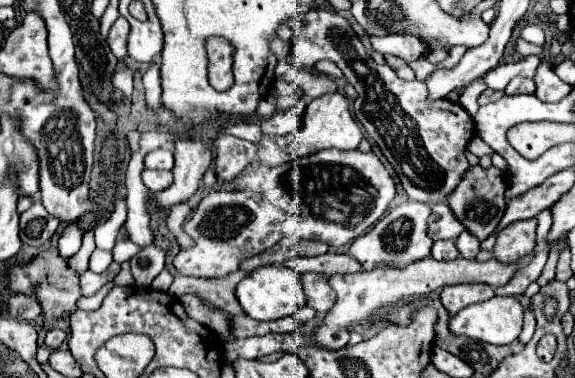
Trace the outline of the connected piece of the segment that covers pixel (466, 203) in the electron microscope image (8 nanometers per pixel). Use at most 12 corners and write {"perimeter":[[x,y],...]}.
{"perimeter":[[471,166],[449,208],[485,240],[505,210],[505,172]]}

